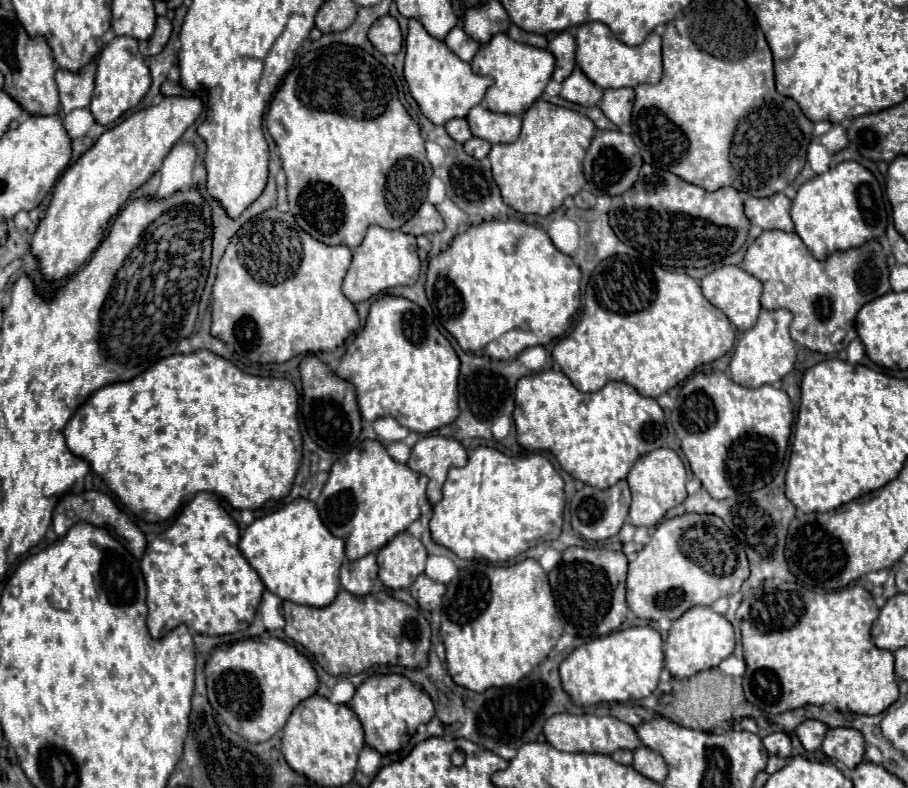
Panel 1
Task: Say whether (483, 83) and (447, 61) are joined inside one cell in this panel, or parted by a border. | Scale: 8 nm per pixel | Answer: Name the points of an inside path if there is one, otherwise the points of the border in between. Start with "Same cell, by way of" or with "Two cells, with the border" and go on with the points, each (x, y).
Same cell, by way of (464, 75)

